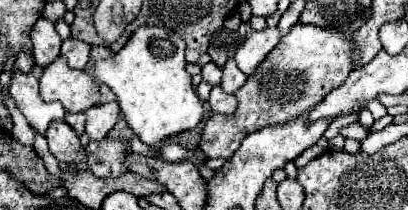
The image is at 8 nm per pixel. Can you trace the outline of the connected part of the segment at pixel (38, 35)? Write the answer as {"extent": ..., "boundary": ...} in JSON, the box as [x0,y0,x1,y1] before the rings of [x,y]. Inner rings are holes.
{"extent":[32,19,62,67],"boundary":[[[38,19],[32,29],[32,55],[40,67],[50,65],[60,55],[62,39],[54,29],[54,23],[48,19]]]}

